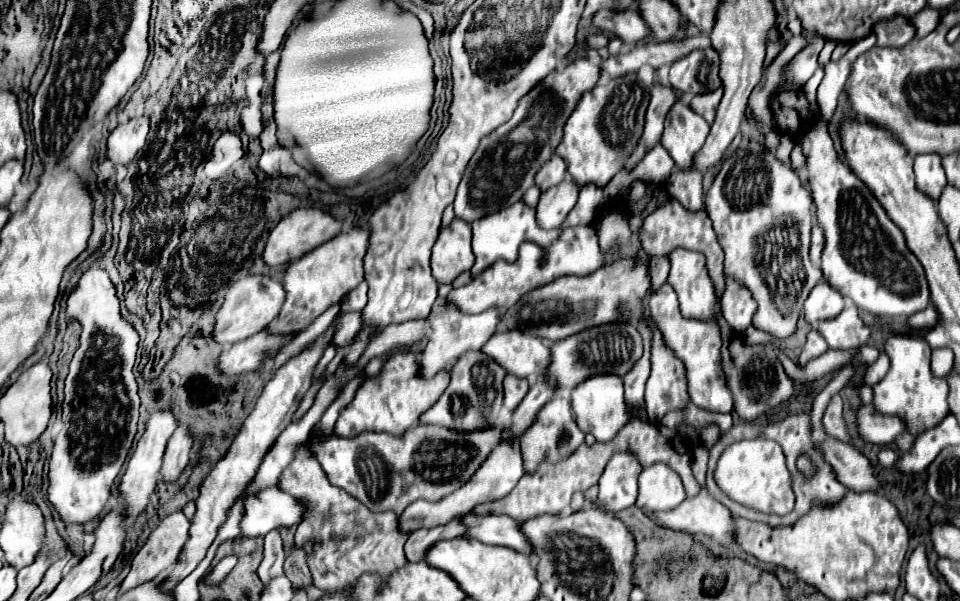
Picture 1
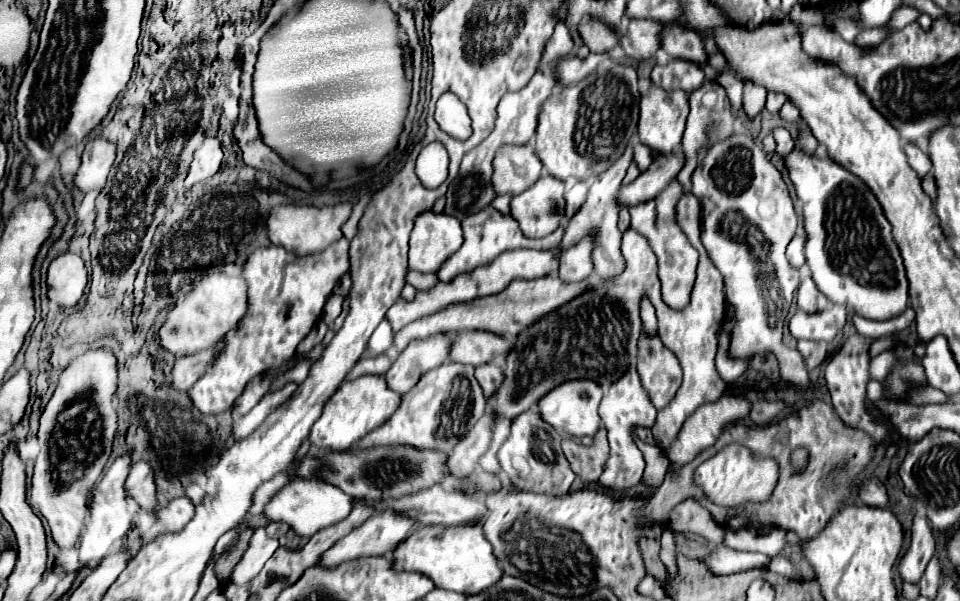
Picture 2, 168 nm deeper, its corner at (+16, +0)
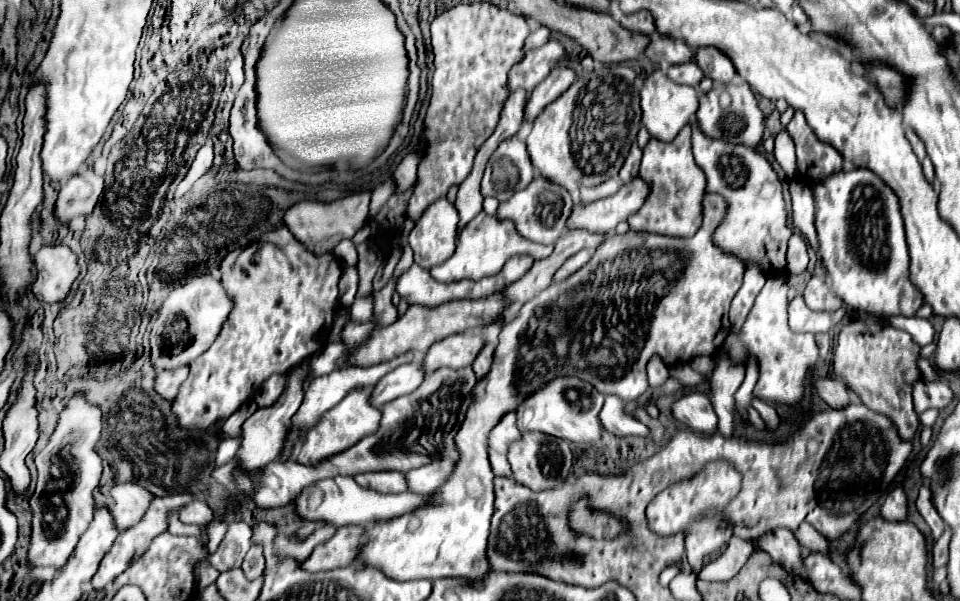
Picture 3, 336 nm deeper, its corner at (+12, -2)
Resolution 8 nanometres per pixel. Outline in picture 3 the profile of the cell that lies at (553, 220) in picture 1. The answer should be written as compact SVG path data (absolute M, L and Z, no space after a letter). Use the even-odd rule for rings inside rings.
M536 174L534 180L530 182L530 186L516 192L508 202L500 204L498 216L514 220L518 232L524 238L538 242L538 244L554 244L566 230L566 222L568 222L568 216L572 214L572 206L574 206L574 202L566 188L560 188L558 184L552 184L544 176Z

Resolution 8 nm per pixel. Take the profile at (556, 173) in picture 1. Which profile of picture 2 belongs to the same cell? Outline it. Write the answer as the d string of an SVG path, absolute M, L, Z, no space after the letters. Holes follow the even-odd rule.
M500 146L494 156L492 188L496 194L520 194L540 178L540 160L534 146Z

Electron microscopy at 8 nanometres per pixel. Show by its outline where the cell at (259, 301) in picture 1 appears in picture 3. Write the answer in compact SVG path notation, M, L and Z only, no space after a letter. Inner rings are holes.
M200 274L186 284L176 286L158 310L156 322L150 332L152 364L156 369L156 376L162 370L176 370L180 366L186 366L204 350L208 350L220 334L228 312L232 312L232 300L228 300L224 286L212 274Z

